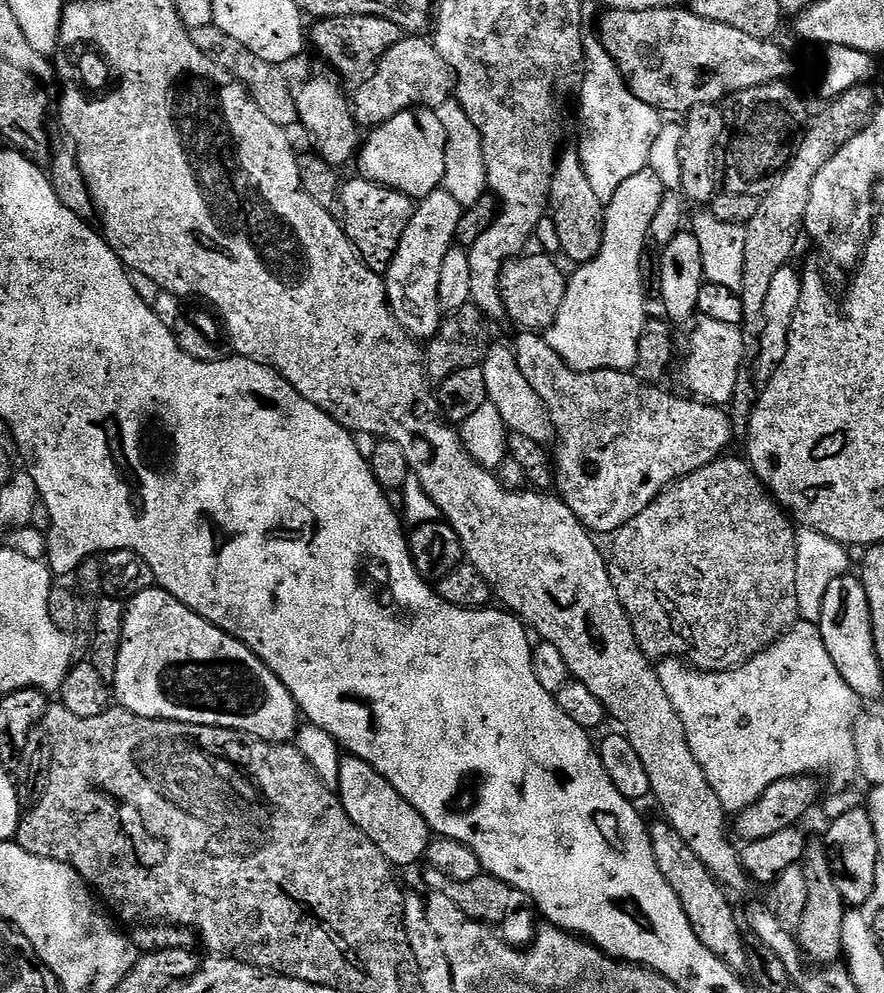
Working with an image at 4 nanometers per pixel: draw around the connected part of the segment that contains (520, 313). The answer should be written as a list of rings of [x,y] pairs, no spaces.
[[[539,254],[540,256],[521,255],[512,260],[502,270],[500,279],[500,289],[502,290],[502,300],[507,317],[517,324],[520,330],[547,330],[549,326],[558,318],[558,310],[562,310],[562,300],[566,298],[569,277],[564,276],[564,272],[555,264],[553,257],[548,254]]]

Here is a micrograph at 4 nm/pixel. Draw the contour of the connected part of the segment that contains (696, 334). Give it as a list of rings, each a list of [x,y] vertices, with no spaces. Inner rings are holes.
[[[703,318],[697,319],[695,324],[696,329],[688,340],[688,353],[684,356],[684,384],[689,388],[687,391],[706,404],[731,405],[738,378],[742,375],[743,368],[740,367],[744,364],[744,333],[740,328]]]

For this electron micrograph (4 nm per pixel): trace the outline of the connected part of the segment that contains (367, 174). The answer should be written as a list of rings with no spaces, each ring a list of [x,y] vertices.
[[[409,108],[371,129],[358,152],[359,175],[365,180],[398,190],[414,202],[441,191],[446,174],[446,130],[431,108]]]

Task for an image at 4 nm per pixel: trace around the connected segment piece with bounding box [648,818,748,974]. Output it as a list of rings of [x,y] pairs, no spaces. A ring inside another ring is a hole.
[[[657,818],[648,824],[650,842],[654,846],[654,858],[658,862],[658,870],[662,870],[662,878],[666,878],[670,890],[678,894],[682,902],[682,910],[686,910],[686,918],[690,918],[690,926],[694,934],[698,934],[698,942],[714,954],[714,958],[724,961],[729,970],[737,974],[748,972],[748,945],[746,936],[740,933],[740,924],[736,921],[736,912],[732,909],[729,893],[717,882],[706,870],[706,866],[686,846],[686,841],[682,839],[682,834],[674,830],[668,821]]]

